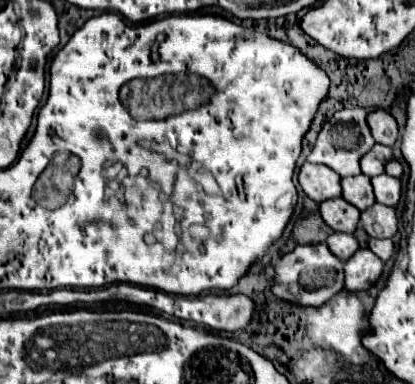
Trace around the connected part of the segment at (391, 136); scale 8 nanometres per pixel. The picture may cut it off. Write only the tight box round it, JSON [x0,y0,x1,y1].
[367,110,397,146]

